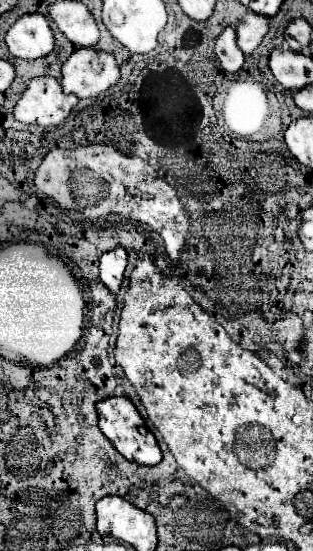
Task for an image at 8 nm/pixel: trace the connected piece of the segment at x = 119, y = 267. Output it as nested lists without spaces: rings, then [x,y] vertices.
[[[115,247],[111,251],[105,251],[99,257],[99,271],[101,271],[99,277],[113,293],[119,291],[125,267],[127,267],[127,251],[123,247]]]

